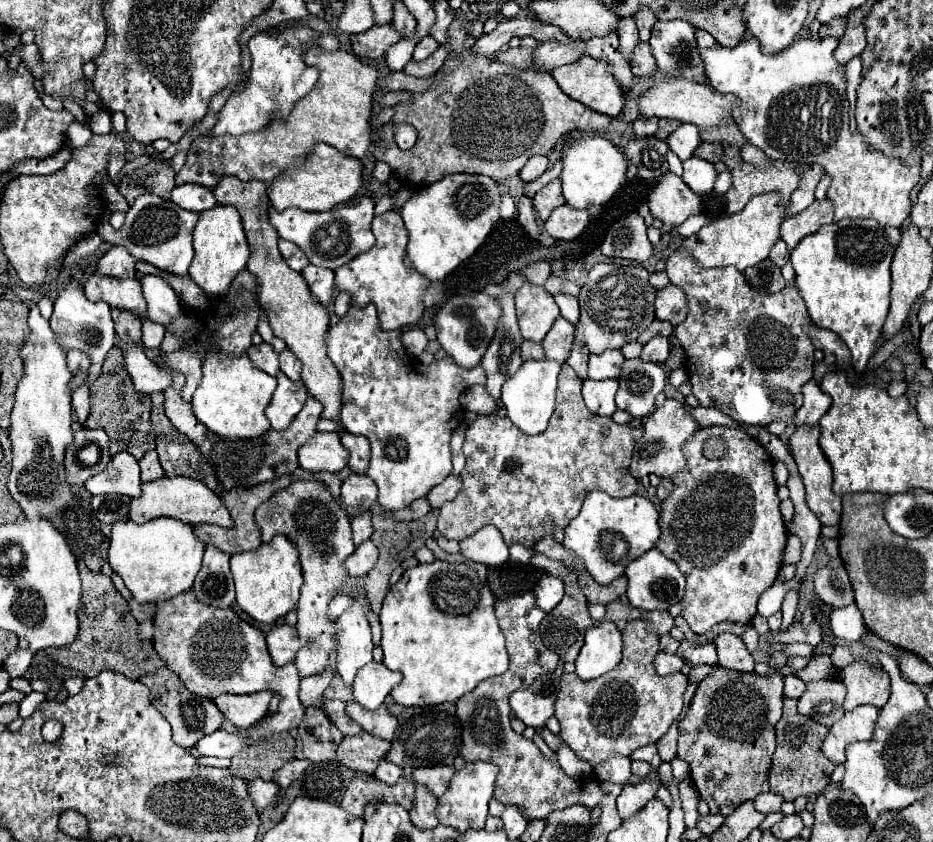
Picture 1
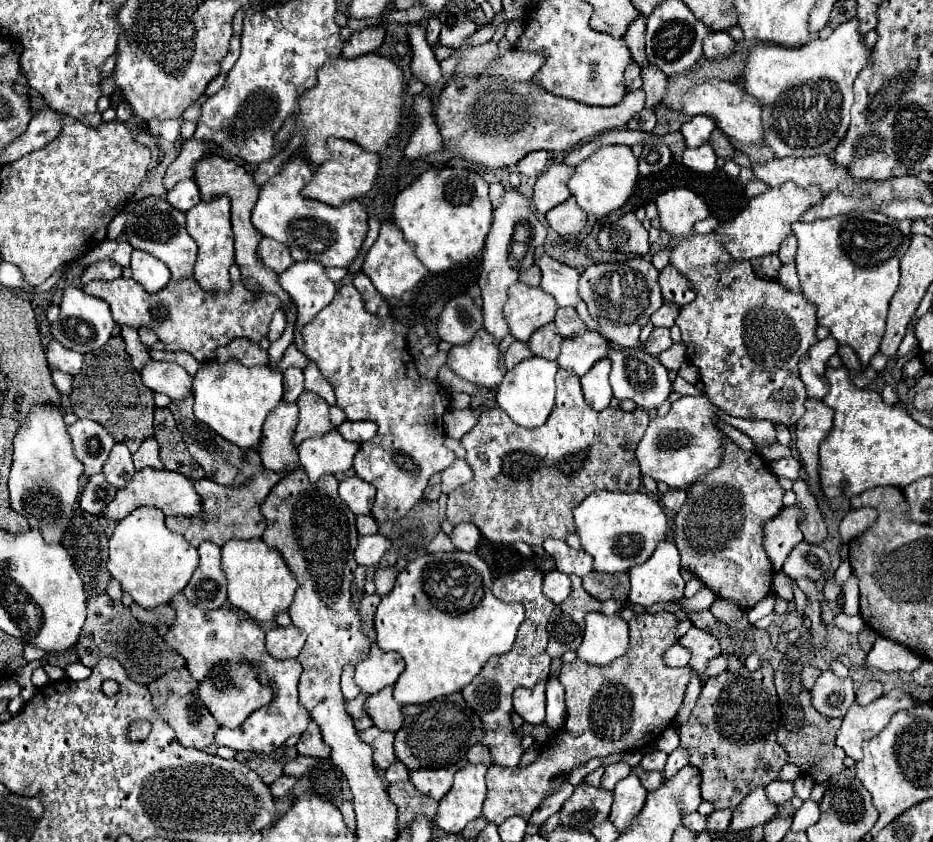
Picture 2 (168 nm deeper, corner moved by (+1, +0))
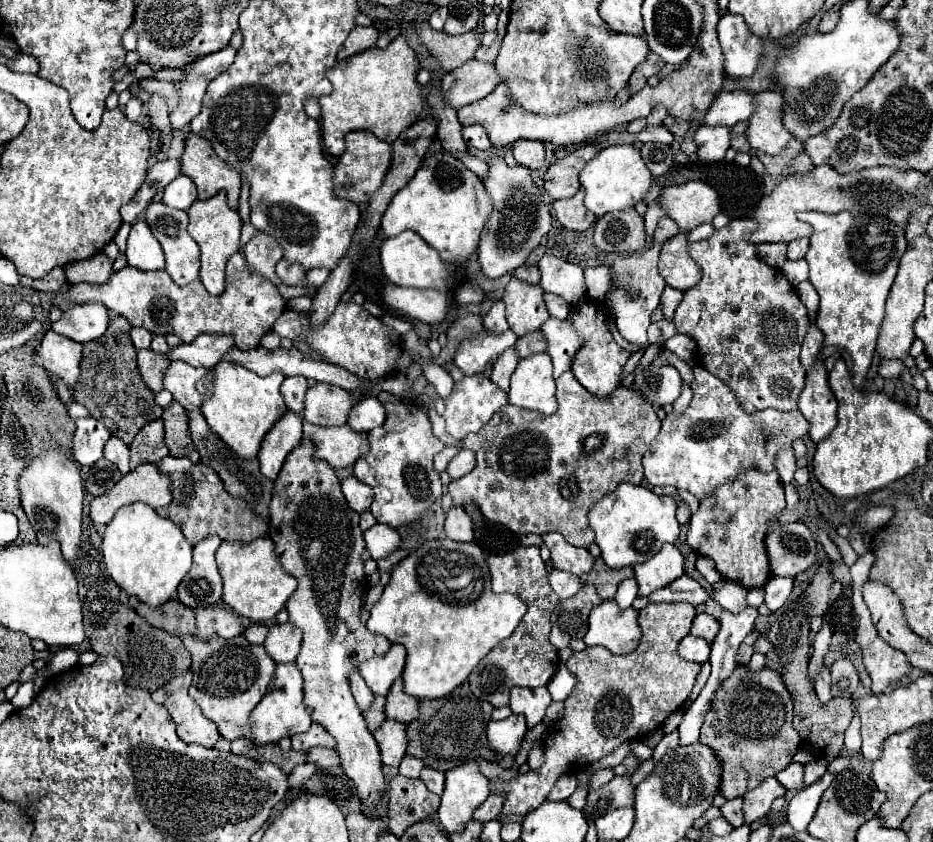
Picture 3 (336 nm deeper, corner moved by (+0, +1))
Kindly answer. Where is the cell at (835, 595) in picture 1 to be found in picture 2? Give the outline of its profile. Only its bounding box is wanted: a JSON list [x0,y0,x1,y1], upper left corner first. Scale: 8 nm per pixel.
[783,540,833,580]

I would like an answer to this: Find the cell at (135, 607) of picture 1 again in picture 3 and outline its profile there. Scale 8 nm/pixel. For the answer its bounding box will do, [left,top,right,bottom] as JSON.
[136,599,194,635]

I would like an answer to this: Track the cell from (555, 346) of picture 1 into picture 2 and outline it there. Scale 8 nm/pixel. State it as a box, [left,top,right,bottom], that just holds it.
[527,324,561,360]

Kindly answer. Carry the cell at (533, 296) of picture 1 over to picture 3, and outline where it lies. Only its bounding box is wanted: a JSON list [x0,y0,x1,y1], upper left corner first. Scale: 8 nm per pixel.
[502,277,550,337]

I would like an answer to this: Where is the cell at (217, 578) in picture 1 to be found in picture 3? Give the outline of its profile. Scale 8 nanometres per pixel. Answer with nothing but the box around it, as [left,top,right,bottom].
[178,535,222,609]

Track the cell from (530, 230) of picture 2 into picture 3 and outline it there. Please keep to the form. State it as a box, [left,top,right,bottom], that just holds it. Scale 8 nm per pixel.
[478,157,552,279]

